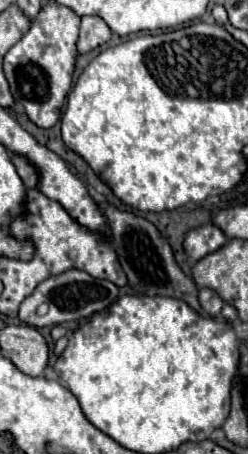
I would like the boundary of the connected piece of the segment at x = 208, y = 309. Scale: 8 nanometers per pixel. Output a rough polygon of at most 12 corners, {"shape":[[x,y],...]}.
{"shape":[[200,289],[204,313],[218,317],[224,301],[212,289]]}

